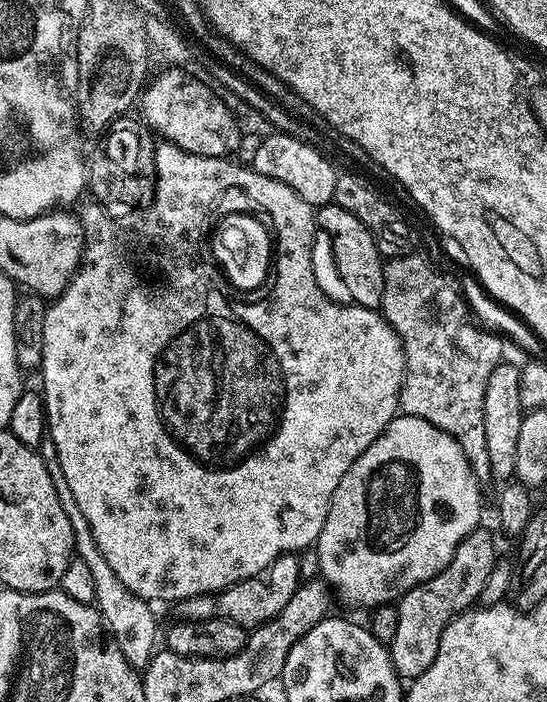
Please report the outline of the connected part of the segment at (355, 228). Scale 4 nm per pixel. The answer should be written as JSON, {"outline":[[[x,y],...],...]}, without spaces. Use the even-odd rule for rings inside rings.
{"outline":[[[336,203],[321,204],[315,209],[316,227],[328,232],[332,239],[334,262],[338,272],[350,290],[351,303],[359,304],[362,308],[379,309],[382,302],[382,286],[384,285],[384,265],[378,246],[374,246],[374,238],[350,210],[342,210]]]}

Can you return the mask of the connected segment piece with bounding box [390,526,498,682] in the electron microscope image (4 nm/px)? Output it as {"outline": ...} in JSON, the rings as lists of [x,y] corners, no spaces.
{"outline":[[[478,526],[458,546],[454,558],[450,558],[447,566],[434,578],[414,586],[398,601],[398,630],[390,645],[392,665],[401,681],[417,680],[434,662],[434,654],[438,654],[438,642],[442,638],[442,630],[460,615],[467,612],[479,601],[482,590],[486,586],[486,578],[496,569],[496,540]]]}

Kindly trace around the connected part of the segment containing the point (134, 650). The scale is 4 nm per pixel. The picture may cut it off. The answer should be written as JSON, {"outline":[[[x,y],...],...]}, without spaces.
{"outline":[[[45,439],[40,444],[40,457],[43,465],[49,471],[50,482],[57,491],[58,502],[61,503],[61,509],[65,511],[66,518],[70,521],[71,532],[74,534],[75,546],[73,551],[82,562],[89,567],[90,575],[94,581],[94,606],[101,616],[103,625],[112,632],[114,640],[113,645],[119,649],[123,657],[126,658],[129,665],[140,670],[147,667],[149,661],[155,656],[158,644],[158,630],[156,626],[156,618],[151,610],[153,608],[147,601],[141,599],[140,596],[134,594],[128,586],[123,585],[122,580],[118,578],[118,574],[114,573],[110,564],[106,562],[102,552],[98,550],[96,541],[94,540],[93,531],[90,530],[90,524],[82,515],[82,510],[78,507],[78,502],[71,493],[70,486],[67,485],[66,474],[62,471],[62,464],[58,460],[57,447],[54,442]]]}

